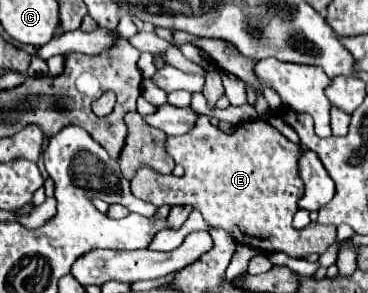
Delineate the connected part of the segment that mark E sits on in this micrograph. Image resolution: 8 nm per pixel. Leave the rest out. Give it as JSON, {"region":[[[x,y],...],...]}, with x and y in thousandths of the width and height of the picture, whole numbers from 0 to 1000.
{"region":[[[538,392],[527,433],[489,468],[451,474],[457,529],[500,570],[500,597],[440,597],[402,563],[386,563],[370,597],[359,604],[359,659],[402,693],[418,700],[522,700],[533,720],[549,727],[554,754],[571,775],[598,775],[620,788],[630,809],[658,816],[641,829],[685,836],[717,863],[766,857],[783,877],[826,884],[842,863],[886,863],[913,823],[913,775],[842,761],[826,782],[793,775],[793,734],[810,720],[810,686],[826,666],[826,625],[810,597],[810,529],[815,502],[777,474],[750,433],[739,433],[717,406],[652,420],[636,454],[609,454],[592,427],[571,420],[565,392]]]}

